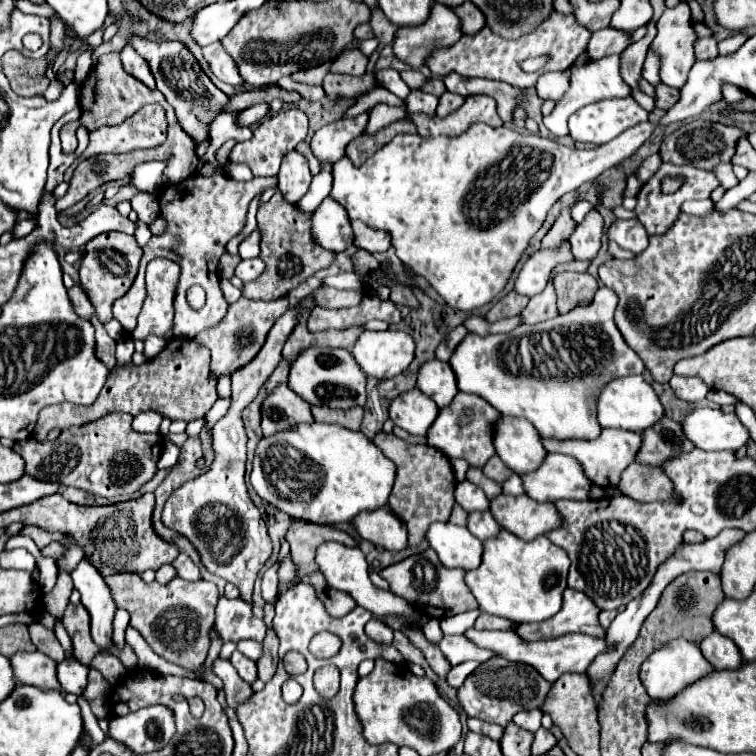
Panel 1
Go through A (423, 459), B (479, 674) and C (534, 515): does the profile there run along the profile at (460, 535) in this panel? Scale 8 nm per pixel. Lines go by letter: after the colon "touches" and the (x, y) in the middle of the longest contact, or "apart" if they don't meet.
A: touches (431, 524)
B: apart
C: apart

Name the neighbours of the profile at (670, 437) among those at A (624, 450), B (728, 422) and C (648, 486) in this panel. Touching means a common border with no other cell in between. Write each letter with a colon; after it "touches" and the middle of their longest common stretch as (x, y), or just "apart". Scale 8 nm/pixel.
A: touches (638, 447)
B: touches (686, 437)
C: touches (647, 464)

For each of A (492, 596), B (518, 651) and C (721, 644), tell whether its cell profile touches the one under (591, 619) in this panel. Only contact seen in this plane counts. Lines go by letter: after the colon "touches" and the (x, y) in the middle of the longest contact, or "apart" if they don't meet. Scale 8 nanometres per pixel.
A: touches (548, 617)
B: touches (556, 637)
C: apart

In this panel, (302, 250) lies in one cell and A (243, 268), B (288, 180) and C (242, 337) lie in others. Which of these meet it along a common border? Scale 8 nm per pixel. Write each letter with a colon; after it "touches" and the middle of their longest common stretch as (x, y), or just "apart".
A: touches (260, 273)
B: touches (285, 199)
C: touches (263, 300)

